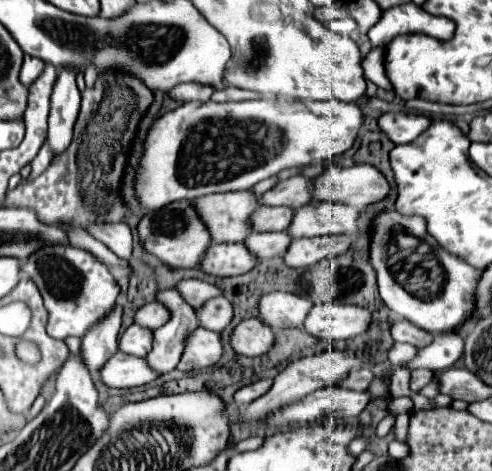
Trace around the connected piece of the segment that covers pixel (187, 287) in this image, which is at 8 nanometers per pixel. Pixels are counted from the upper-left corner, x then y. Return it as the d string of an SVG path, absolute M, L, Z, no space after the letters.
M181 280L179 284L175 284L175 290L179 294L183 294L183 300L187 304L191 304L193 308L199 308L205 300L213 298L213 296L221 296L221 290L205 280Z

